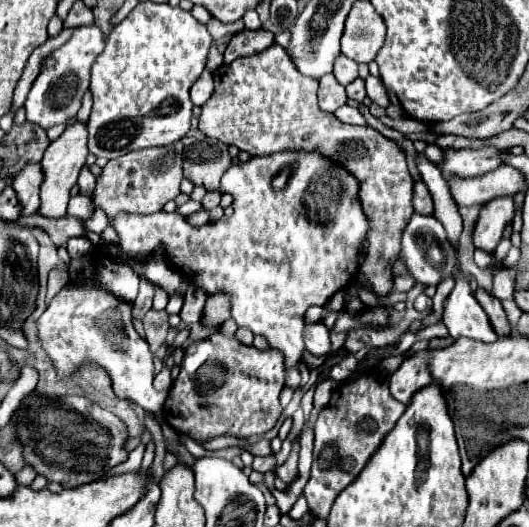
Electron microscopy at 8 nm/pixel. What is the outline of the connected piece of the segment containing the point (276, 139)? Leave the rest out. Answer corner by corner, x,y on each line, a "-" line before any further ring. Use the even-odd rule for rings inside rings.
272,45
270,49
240,57
230,65
222,65
218,71
214,71
214,93
204,103
202,115
200,115
200,131
204,131
208,137
214,137
226,145
236,145
240,151
246,151
250,155
270,155
276,151
286,149
318,149
324,155
330,155
336,159
336,163
342,163
350,173
356,173
356,179
360,181
360,201
364,205
364,211
370,213
372,229
368,231
368,241
364,243
364,251
360,257
360,273
366,275
372,291
382,297
392,291
392,271
390,263
398,257
400,249
400,233
404,231
404,225
410,221
414,209
412,209
412,175
406,165
404,151
388,137
384,137
380,131
376,131
370,125
346,125
338,121
334,115
324,113
318,107
316,91
318,81
314,77
302,75
296,65
292,63
292,57
286,53
284,47

